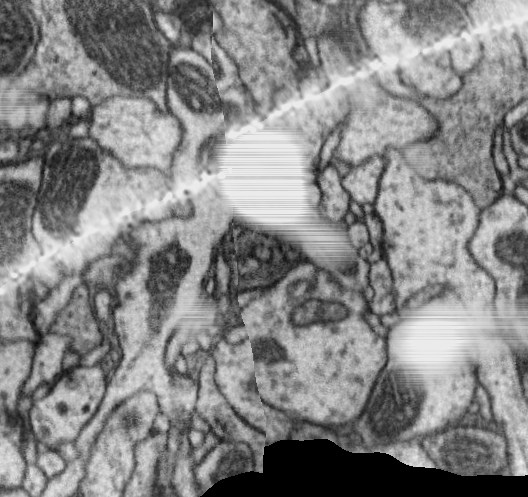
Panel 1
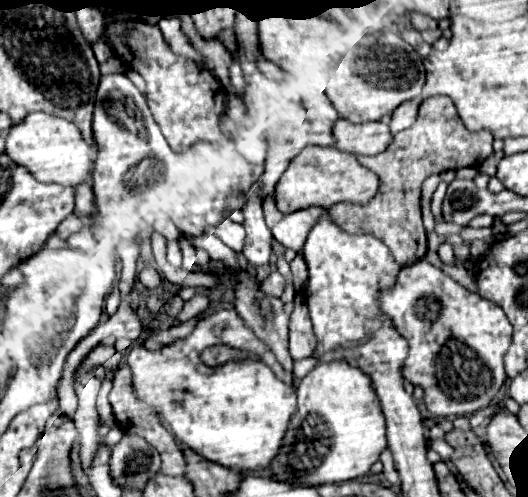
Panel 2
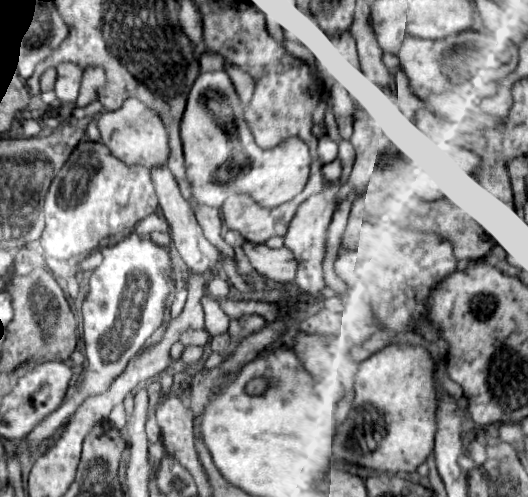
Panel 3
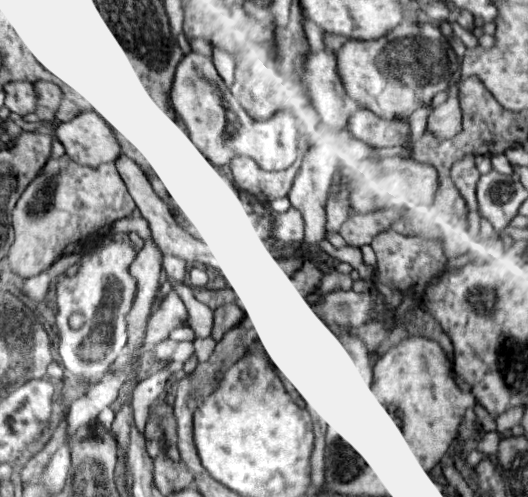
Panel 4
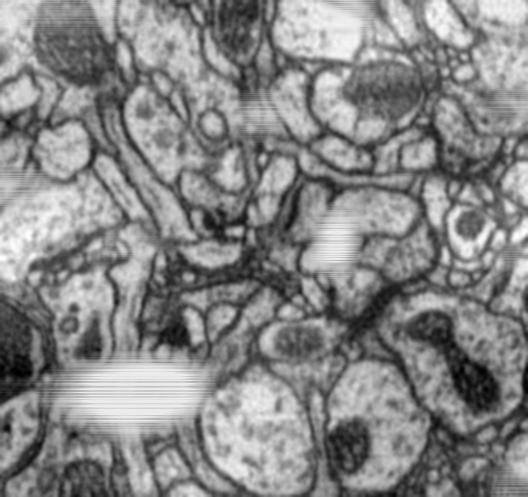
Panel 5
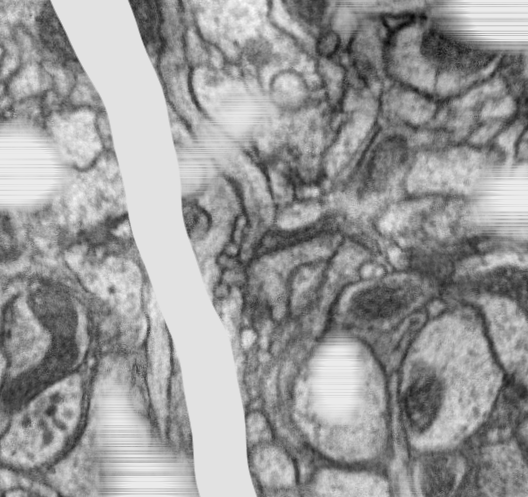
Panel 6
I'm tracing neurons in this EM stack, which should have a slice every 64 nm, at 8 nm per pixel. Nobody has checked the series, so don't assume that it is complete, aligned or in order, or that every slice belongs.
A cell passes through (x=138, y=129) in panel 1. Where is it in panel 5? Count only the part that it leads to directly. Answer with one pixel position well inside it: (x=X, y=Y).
(x=61, y=152)

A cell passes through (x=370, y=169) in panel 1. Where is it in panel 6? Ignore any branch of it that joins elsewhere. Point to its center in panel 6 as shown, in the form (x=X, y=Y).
(x=400, y=218)

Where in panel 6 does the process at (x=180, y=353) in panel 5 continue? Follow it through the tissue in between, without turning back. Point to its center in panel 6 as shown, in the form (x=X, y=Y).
(x=266, y=328)

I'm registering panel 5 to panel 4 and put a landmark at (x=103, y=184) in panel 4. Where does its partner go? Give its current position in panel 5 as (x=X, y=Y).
(x=82, y=196)

